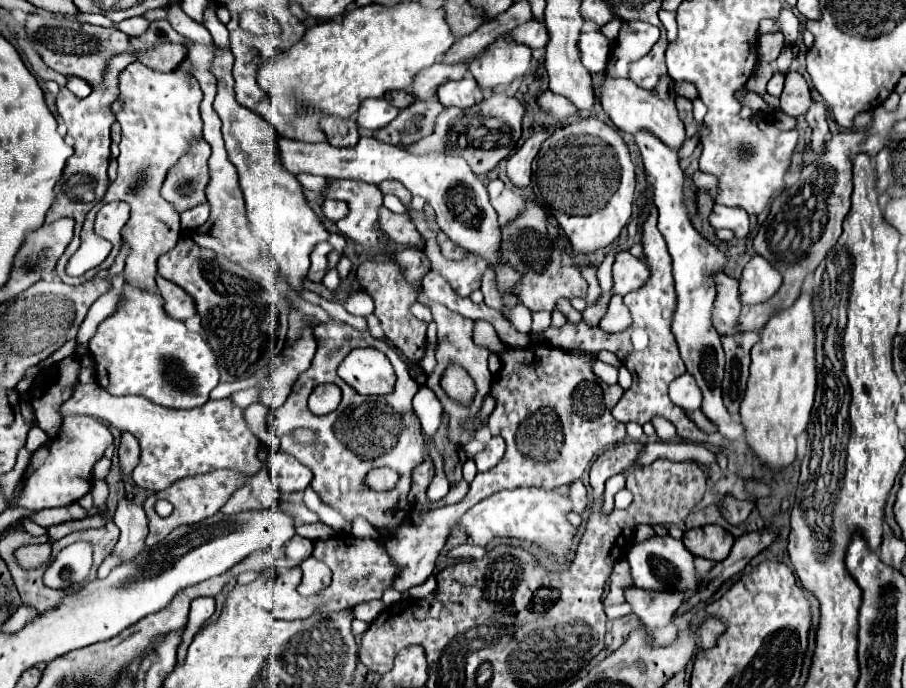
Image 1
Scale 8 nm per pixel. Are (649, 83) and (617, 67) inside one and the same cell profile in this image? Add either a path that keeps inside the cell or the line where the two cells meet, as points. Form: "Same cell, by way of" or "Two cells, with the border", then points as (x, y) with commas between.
Two cells, with the border (628, 78), (629, 65), (637, 62), (641, 57), (647, 55), (649, 51), (652, 51), (655, 43), (660, 39), (661, 29)

